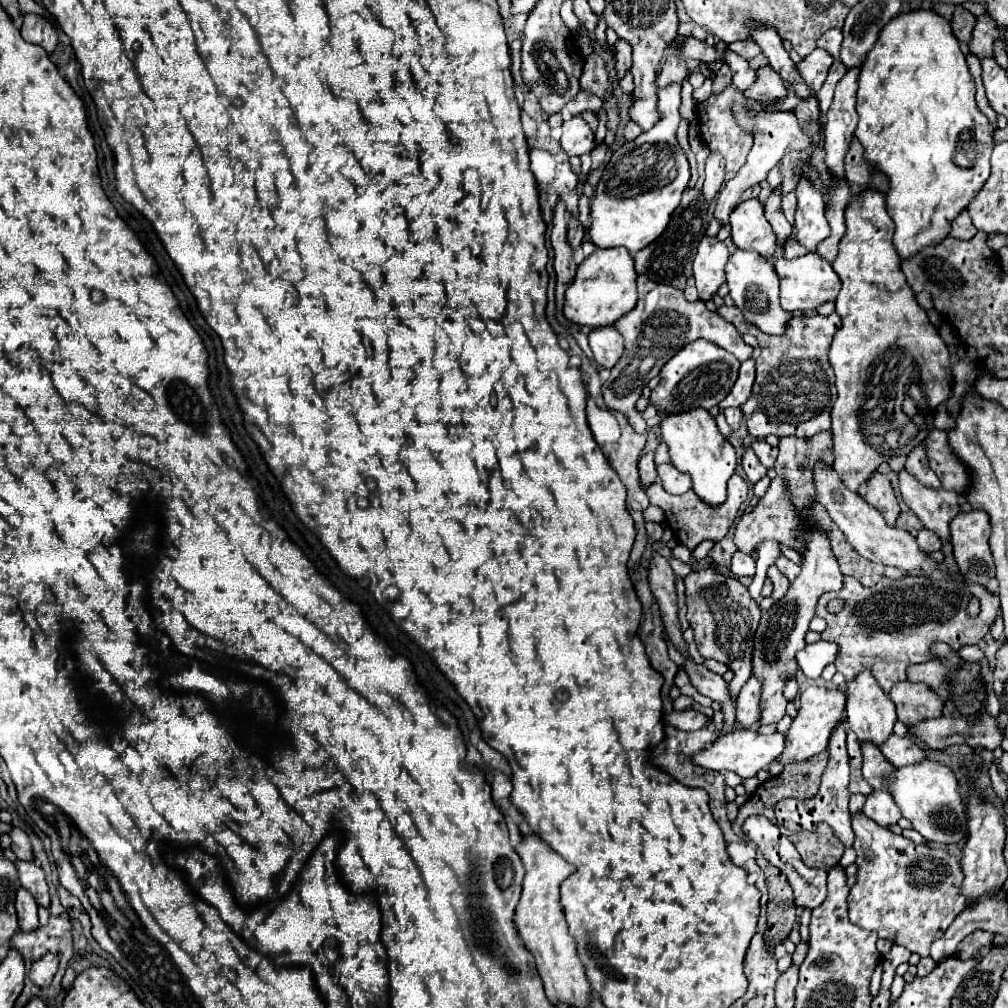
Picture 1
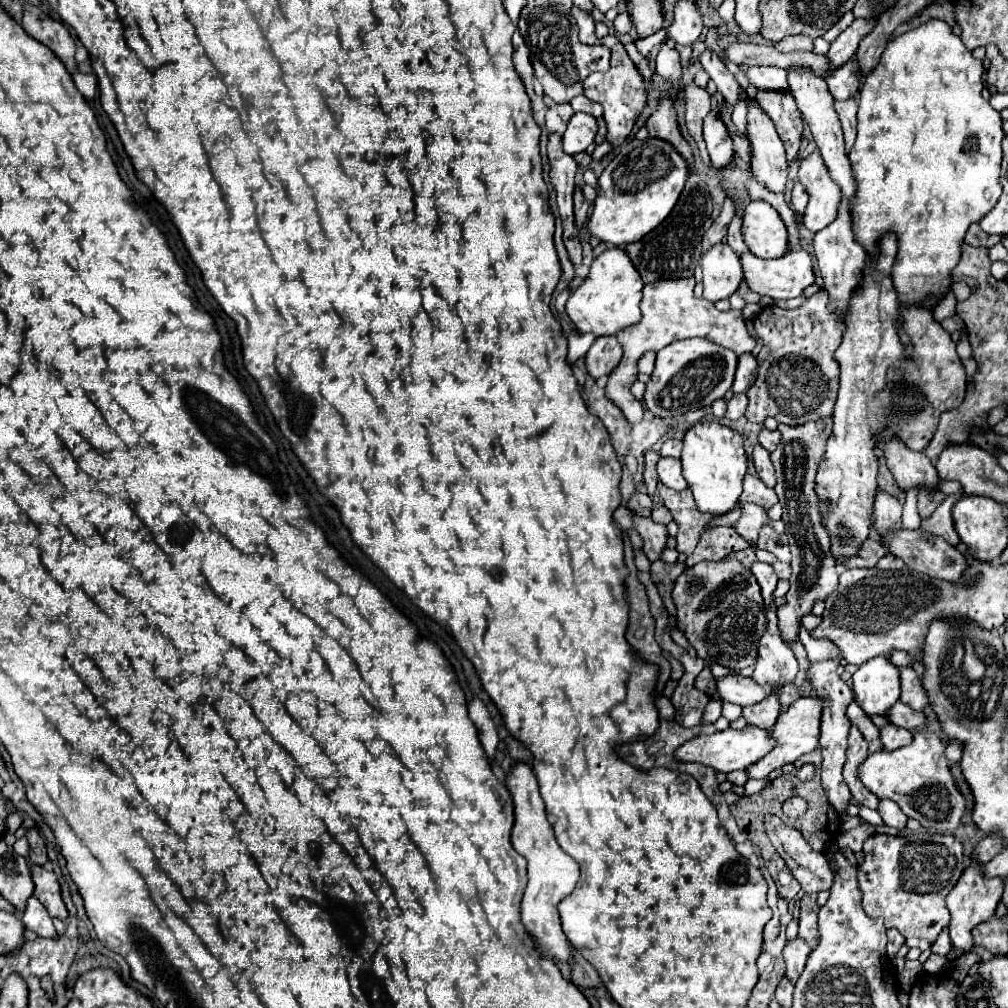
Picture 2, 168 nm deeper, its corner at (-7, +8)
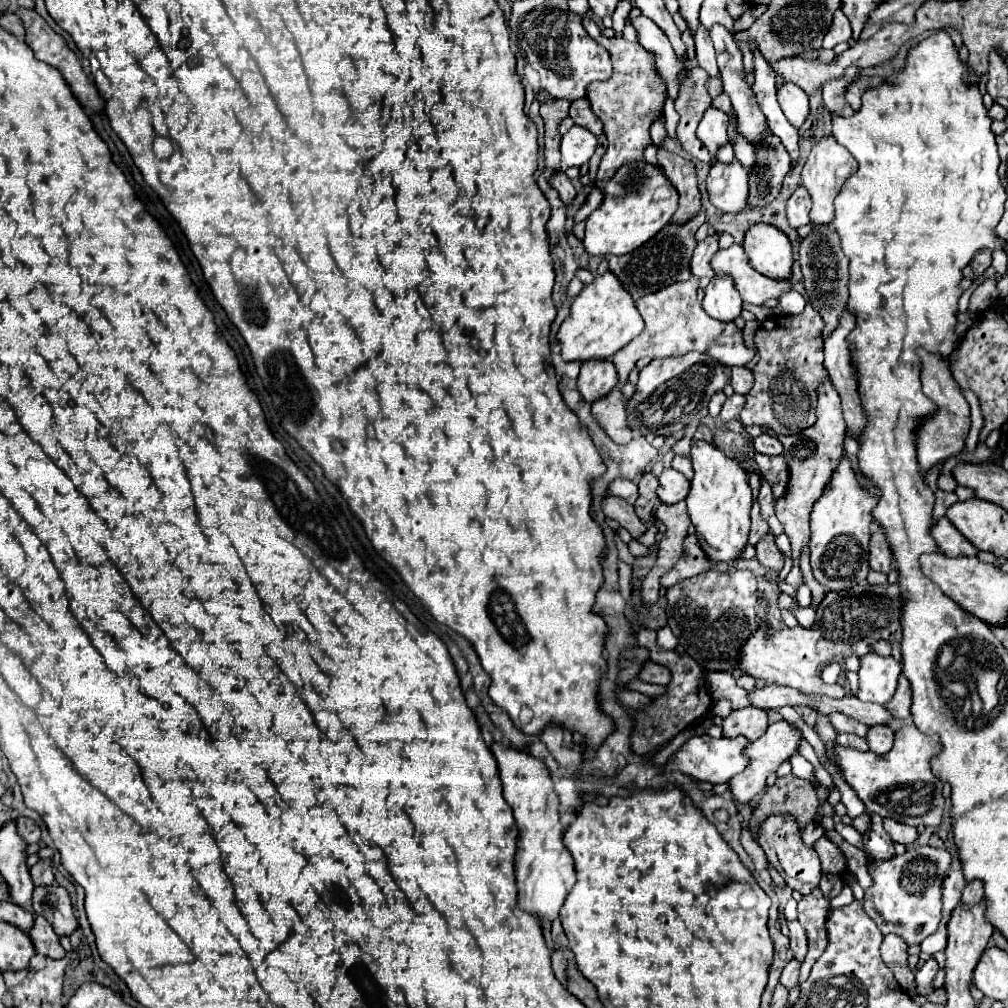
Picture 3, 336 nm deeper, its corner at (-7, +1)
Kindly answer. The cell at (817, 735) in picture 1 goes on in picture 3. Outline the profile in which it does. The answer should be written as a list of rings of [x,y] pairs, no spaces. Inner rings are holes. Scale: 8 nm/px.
[[[778,720],[778,722],[770,724],[770,728],[766,730],[764,736],[760,736],[756,742],[750,742],[750,744],[748,744],[746,754],[748,754],[748,758],[750,758],[750,764],[746,766],[746,770],[740,772],[740,774],[736,774],[736,778],[732,778],[732,780],[728,782],[734,798],[740,800],[740,802],[750,802],[754,796],[762,794],[762,792],[764,792],[766,778],[768,778],[770,774],[774,774],[782,762],[786,762],[786,760],[790,760],[794,754],[798,754],[800,740],[802,740],[802,730],[796,728],[794,724],[790,724],[790,722],[786,722],[786,720]]]

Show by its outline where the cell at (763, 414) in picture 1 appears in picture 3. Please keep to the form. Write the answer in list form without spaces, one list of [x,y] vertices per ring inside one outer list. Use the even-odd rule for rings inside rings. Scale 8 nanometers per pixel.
[[[806,302],[802,314],[796,316],[770,316],[764,320],[754,336],[760,360],[754,366],[754,388],[746,394],[740,420],[744,426],[760,424],[776,430],[776,434],[798,434],[812,424],[814,406],[818,400],[818,386],[828,380],[822,366],[822,338],[824,320],[816,308]]]

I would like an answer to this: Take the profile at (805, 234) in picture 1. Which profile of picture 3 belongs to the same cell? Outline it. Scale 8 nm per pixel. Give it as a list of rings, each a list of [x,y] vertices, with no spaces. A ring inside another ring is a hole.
[[[824,136],[810,152],[804,168],[802,168],[802,186],[808,190],[812,198],[812,210],[810,210],[810,222],[812,224],[830,224],[834,218],[834,198],[840,194],[844,182],[848,176],[856,172],[856,162],[854,158],[844,152],[844,146],[836,142],[834,136]]]

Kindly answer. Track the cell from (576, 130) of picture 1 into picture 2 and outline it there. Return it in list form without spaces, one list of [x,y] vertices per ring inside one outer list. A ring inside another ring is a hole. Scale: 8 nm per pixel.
[[[574,113],[572,119],[568,121],[566,133],[562,137],[562,149],[568,155],[576,155],[586,151],[586,147],[594,141],[598,131],[596,119],[588,113]]]

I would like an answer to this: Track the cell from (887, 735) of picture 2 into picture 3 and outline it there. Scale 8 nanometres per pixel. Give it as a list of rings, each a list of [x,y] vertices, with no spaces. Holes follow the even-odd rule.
[[[874,726],[874,728],[870,728],[866,740],[868,740],[868,746],[874,754],[884,756],[894,746],[894,732],[888,726]]]

